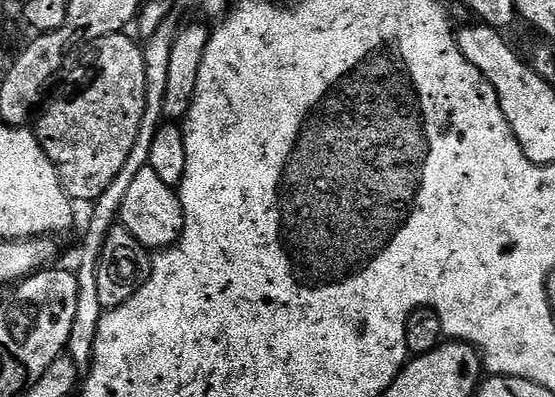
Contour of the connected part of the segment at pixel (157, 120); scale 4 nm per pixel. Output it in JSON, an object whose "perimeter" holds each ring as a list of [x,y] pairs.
{"perimeter":[[[164,23],[157,32],[146,38],[142,46],[145,59],[145,109],[141,115],[141,127],[137,131],[137,139],[133,139],[133,151],[129,151],[129,159],[125,159],[125,167],[117,171],[117,179],[101,191],[101,195],[93,202],[95,209],[91,213],[91,222],[87,225],[87,234],[83,237],[83,254],[79,257],[79,269],[74,270],[77,279],[77,311],[73,315],[73,331],[69,331],[69,343],[65,353],[80,371],[86,370],[91,363],[93,343],[97,337],[97,323],[101,323],[105,312],[101,299],[97,299],[97,279],[95,272],[99,266],[99,252],[107,233],[116,224],[121,211],[121,199],[125,199],[125,190],[133,183],[137,171],[148,168],[149,151],[153,147],[153,135],[164,120],[163,103],[165,101],[166,80],[169,77],[169,51],[173,51],[176,26]]]}

